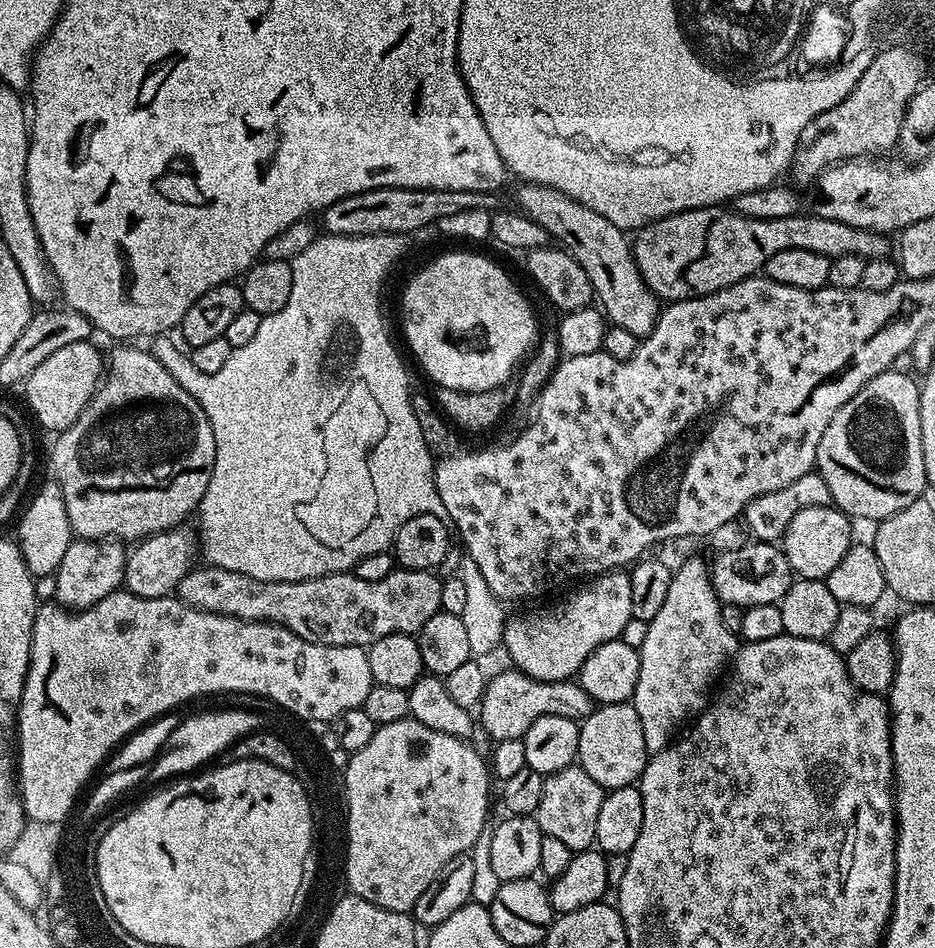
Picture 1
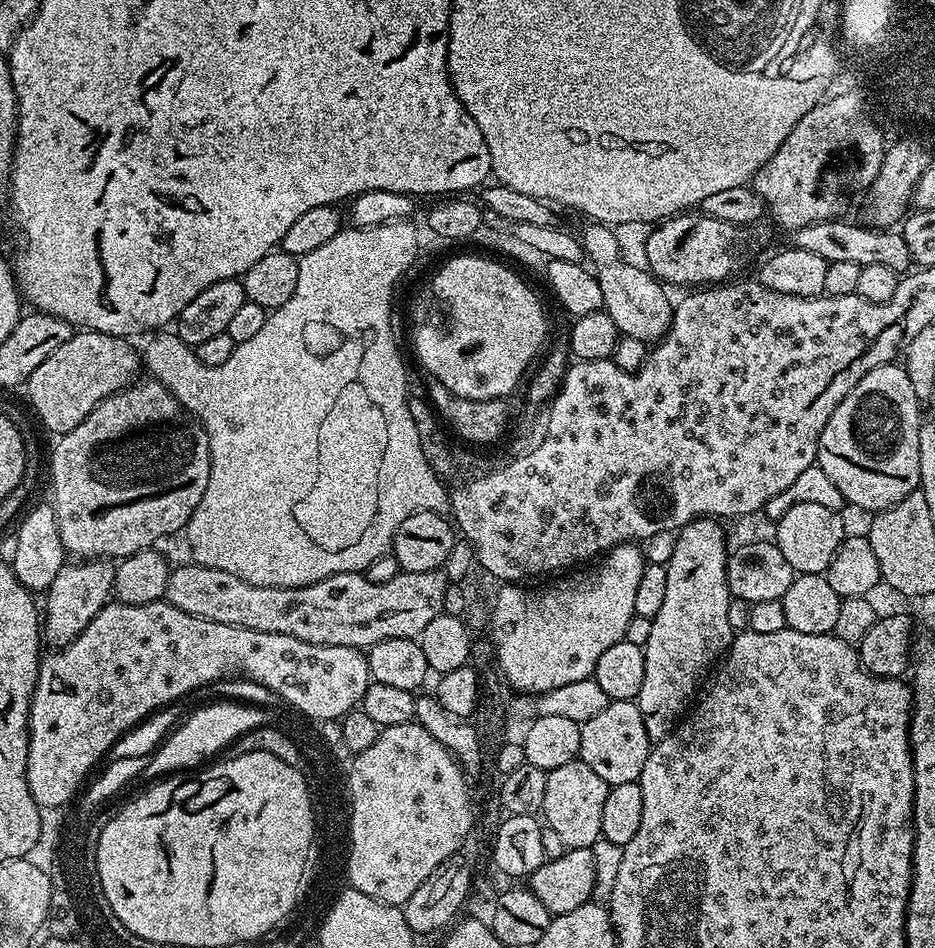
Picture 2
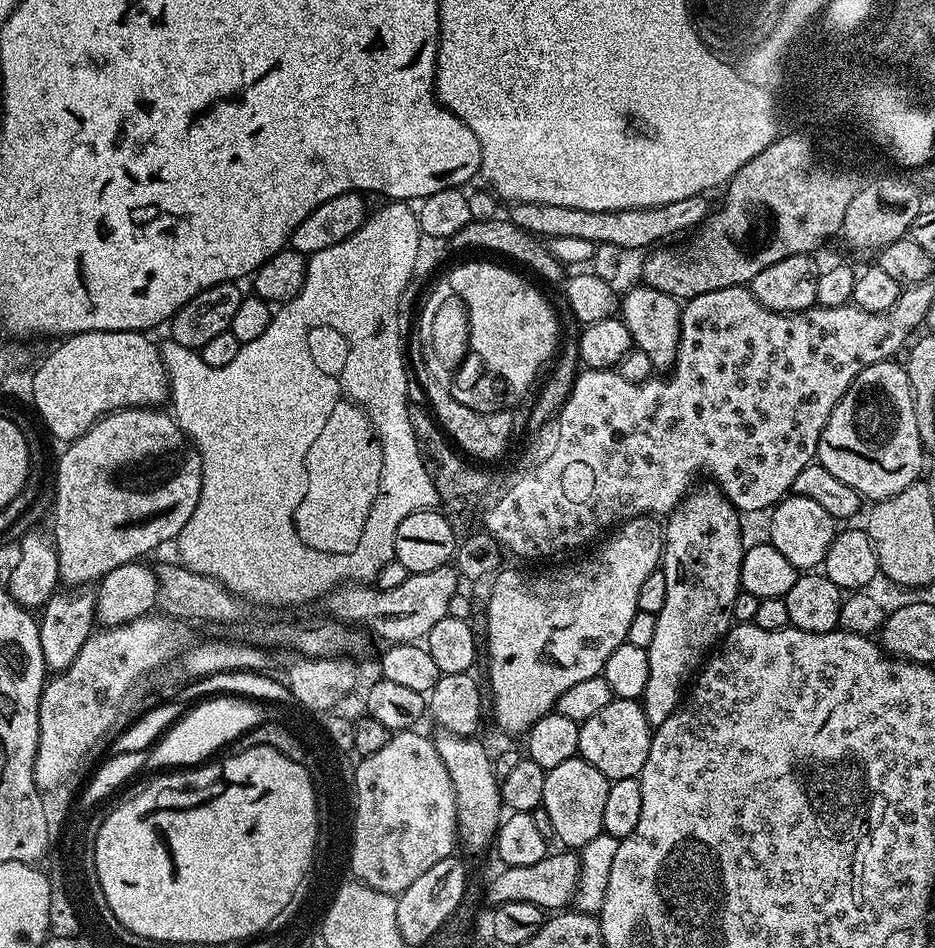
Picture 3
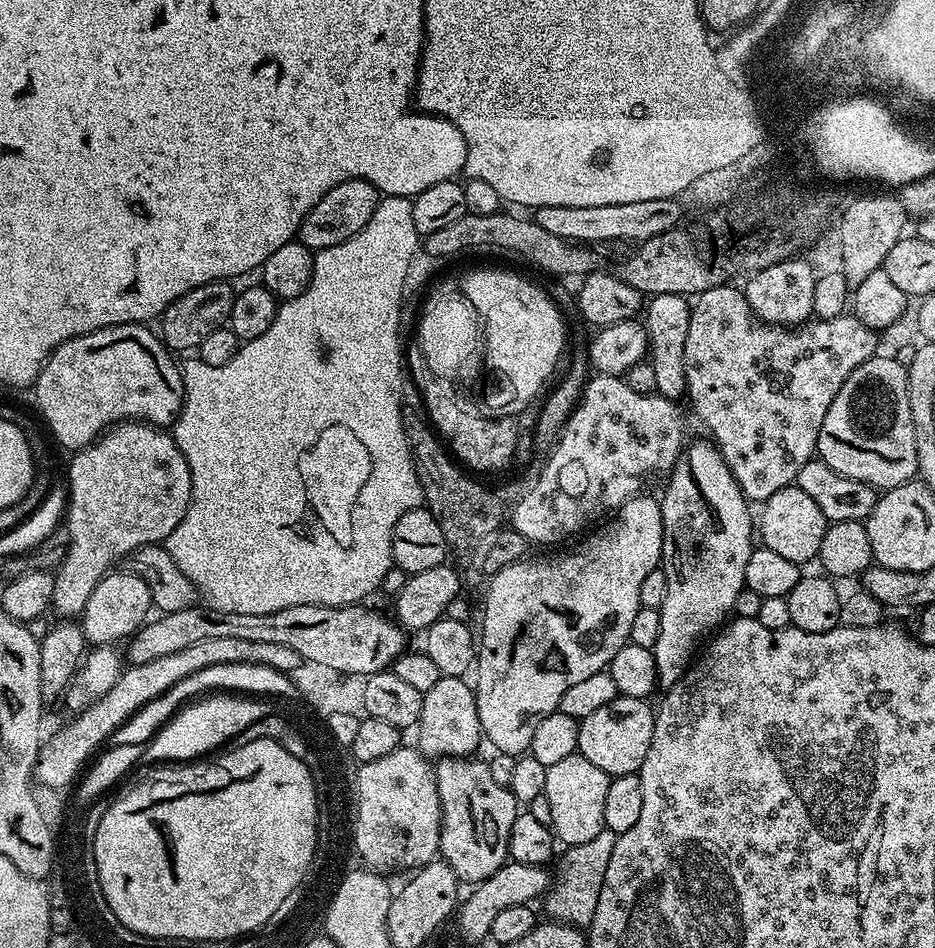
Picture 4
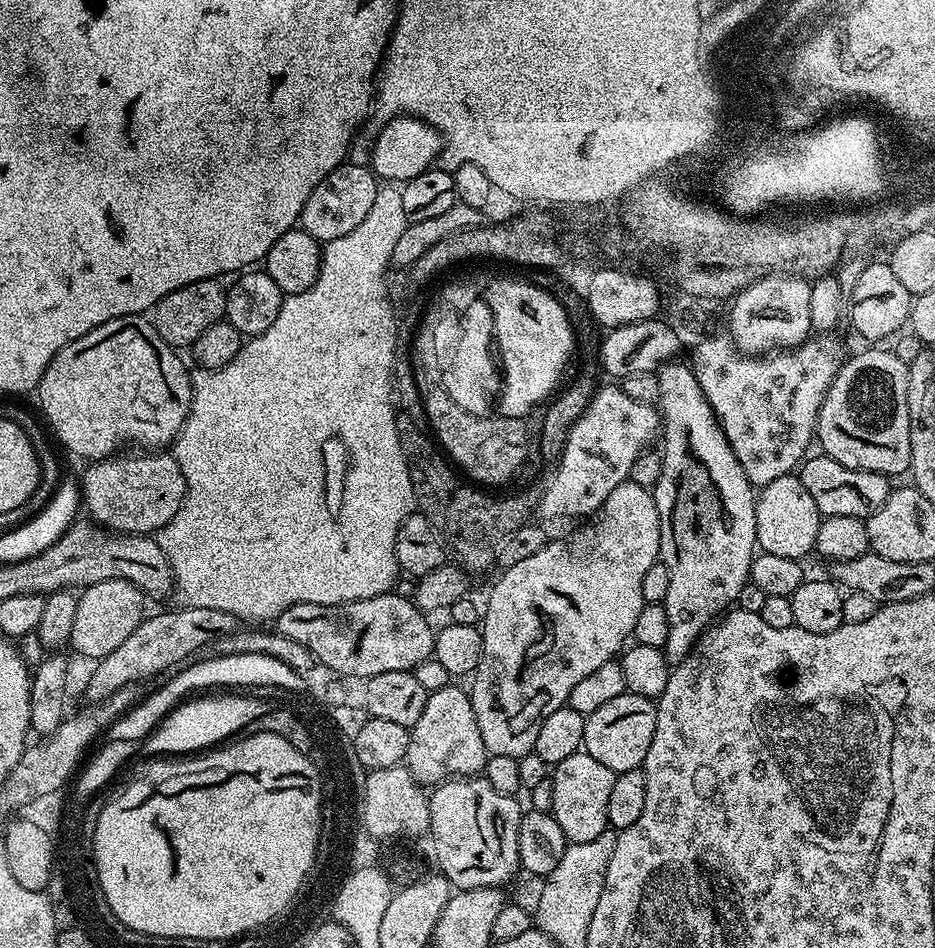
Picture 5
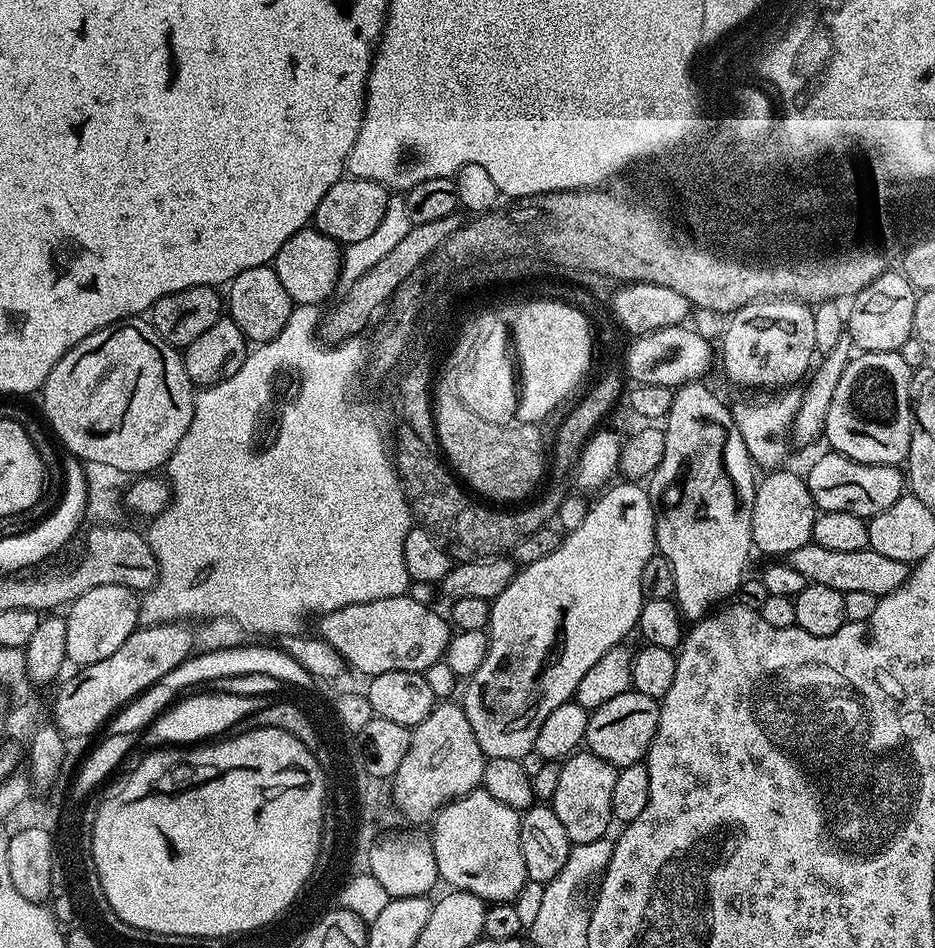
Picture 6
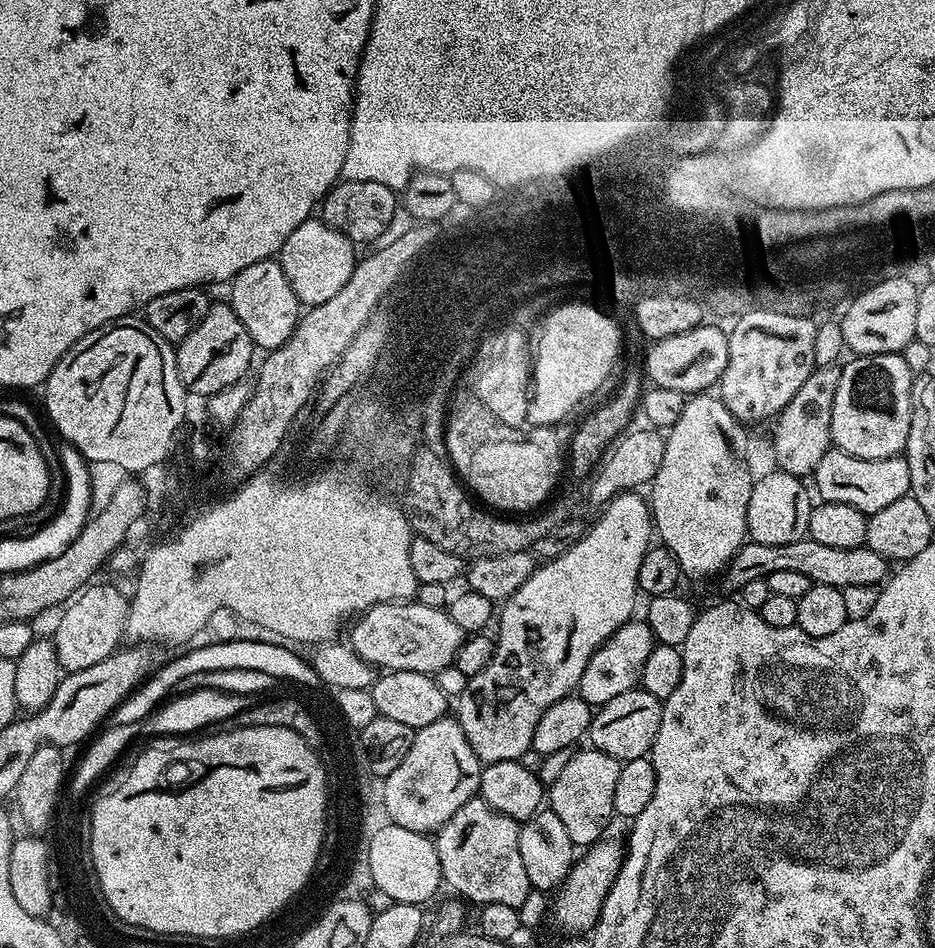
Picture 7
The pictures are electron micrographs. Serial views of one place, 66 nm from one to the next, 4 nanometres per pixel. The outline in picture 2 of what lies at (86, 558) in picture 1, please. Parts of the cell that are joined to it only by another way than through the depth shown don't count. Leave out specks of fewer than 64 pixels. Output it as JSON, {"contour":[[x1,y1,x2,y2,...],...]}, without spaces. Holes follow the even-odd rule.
{"contour":[[108,558,80,560,68,562,58,574,54,574,54,582,50,582,46,593,48,601,42,604,42,636,52,646,68,644,92,619,103,610,104,605,113,599,112,587,116,581,116,564]]}

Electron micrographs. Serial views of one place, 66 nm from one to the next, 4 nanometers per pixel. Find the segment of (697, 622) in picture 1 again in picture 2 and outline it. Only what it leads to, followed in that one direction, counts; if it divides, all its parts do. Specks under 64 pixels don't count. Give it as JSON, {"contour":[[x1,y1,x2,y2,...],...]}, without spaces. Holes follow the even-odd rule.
{"contour":[[716,518,691,520,686,527,679,529,675,537,676,545,673,546,668,560,666,559,666,598,662,602,662,610,658,610,653,619,650,638,642,645,646,658,646,678,642,678,642,690,635,698,642,714,642,722,646,726,646,734,652,742,661,740,665,734,671,732,681,717,689,711,697,695,696,683,704,675,709,675,710,669,721,659,722,654,728,651,728,645,732,643,734,633,730,622,726,622,730,599,730,544,724,541,724,528,720,524,723,523]]}

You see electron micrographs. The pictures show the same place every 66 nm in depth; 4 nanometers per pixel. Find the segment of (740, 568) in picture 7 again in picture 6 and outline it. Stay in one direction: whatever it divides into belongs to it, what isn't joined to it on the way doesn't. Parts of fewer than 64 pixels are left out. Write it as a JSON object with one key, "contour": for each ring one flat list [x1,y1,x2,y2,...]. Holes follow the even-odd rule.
{"contour":[[811,542,789,553,786,563,807,578,809,583,829,586,831,589,843,593,865,591,878,598,900,588,908,580,911,572,908,564,898,562,894,558,886,558,884,554,869,547,850,551,827,550,827,548]]}

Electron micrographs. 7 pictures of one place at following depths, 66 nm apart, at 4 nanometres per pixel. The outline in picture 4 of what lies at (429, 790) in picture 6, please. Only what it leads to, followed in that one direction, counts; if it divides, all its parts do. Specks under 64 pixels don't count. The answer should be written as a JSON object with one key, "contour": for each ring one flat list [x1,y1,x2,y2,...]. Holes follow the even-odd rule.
{"contour":[[441,676,440,680,434,682,434,686,430,686,430,690,424,693,418,731,420,731,419,751,429,758,471,757,475,753,472,751,482,744,473,685,459,676]]}

